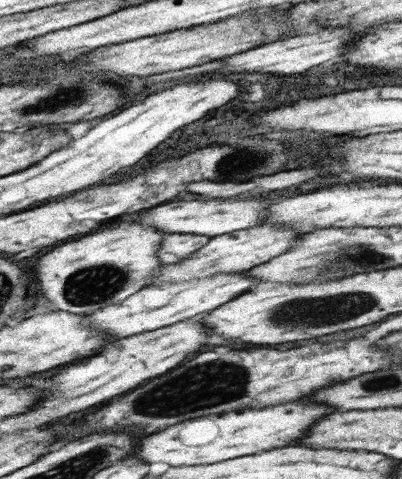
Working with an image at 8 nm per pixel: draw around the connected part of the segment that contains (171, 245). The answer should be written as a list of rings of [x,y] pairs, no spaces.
[[[168,234],[160,246],[160,261],[165,265],[186,261],[211,240],[212,237],[199,234]]]

